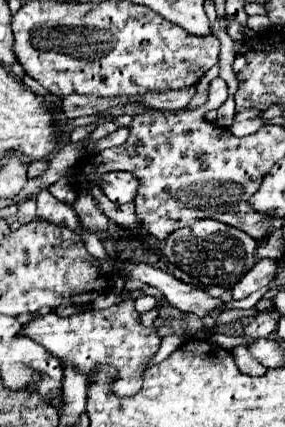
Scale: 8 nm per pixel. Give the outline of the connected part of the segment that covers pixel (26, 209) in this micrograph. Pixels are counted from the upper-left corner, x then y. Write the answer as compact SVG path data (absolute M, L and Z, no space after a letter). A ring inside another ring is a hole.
M27 198L21 206L19 206L19 214L17 214L17 218L21 220L21 222L31 222L33 220L33 216L35 216L35 202L31 200L31 198Z

